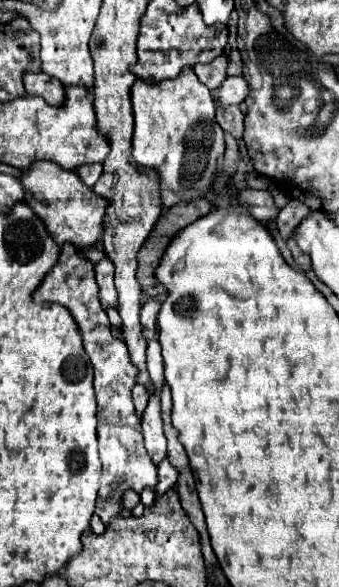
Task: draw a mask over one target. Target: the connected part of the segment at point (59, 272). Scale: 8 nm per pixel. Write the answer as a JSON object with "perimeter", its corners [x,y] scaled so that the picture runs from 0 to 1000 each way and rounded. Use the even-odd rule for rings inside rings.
{"perimeter":[[[209,416],[180,422],[180,443],[133,470],[121,491],[97,501],[97,511],[168,514],[186,518],[221,542],[239,562],[251,600],[268,610],[280,630],[280,671],[286,671],[286,746],[292,746],[292,780],[304,787],[298,831],[280,859],[280,876],[322,889],[322,882],[351,879],[357,845],[369,835],[392,831],[416,838],[428,828],[457,835],[463,828],[463,794],[445,784],[422,756],[416,716],[398,705],[386,664],[404,654],[404,624],[381,610],[381,596],[363,579],[327,572],[327,552],[316,532],[292,514],[292,487],[280,480],[280,453],[251,436],[227,436],[227,426]]]}

